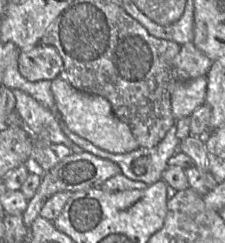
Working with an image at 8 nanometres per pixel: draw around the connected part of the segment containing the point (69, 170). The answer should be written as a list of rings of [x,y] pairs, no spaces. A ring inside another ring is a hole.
[[[74,151],[59,161],[53,168],[42,174],[40,186],[35,195],[29,199],[28,207],[22,214],[25,224],[30,226],[32,222],[40,216],[42,207],[53,194],[62,191],[76,192],[97,188],[106,180],[118,174],[121,174],[121,170],[116,163],[88,152]]]

